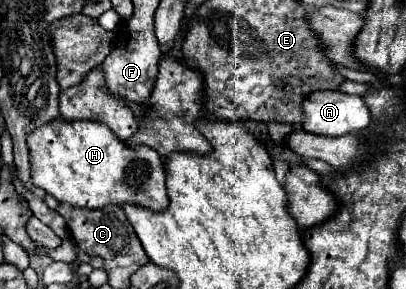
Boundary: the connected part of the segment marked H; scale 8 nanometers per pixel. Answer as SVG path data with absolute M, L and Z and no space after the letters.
M58 120L52 128L40 128L28 136L32 152L32 182L60 204L74 208L100 210L106 206L142 206L152 212L168 208L166 168L152 148L128 148L112 136L112 130L90 120L64 124Z

